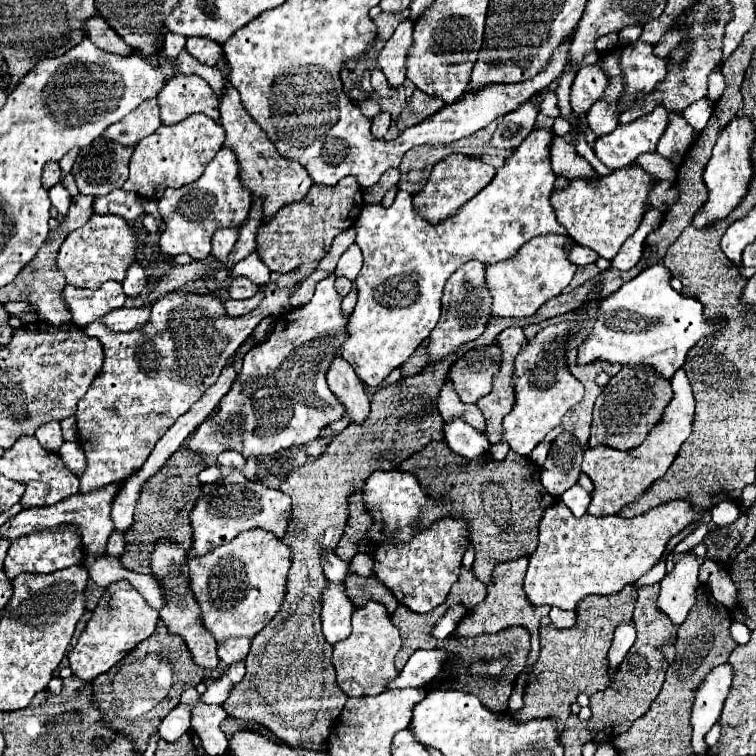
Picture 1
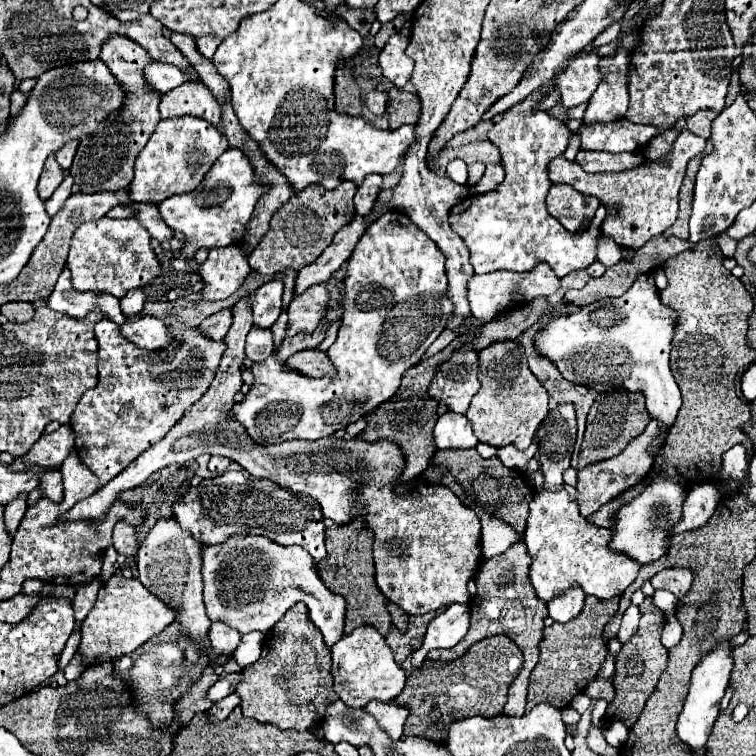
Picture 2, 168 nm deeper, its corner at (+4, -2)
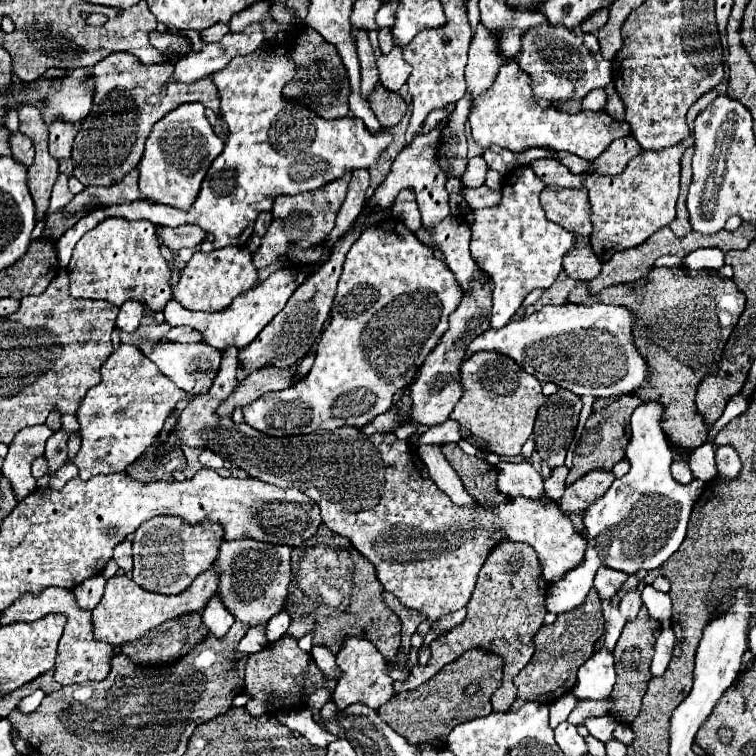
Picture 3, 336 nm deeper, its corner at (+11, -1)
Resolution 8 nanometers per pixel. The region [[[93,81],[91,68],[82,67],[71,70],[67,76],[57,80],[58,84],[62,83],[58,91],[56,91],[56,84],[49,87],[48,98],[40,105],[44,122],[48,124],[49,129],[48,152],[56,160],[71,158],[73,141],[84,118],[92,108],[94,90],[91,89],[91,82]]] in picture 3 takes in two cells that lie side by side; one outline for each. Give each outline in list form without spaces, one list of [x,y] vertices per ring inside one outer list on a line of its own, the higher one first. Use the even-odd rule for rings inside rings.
[[[89,67],[76,68],[69,71],[67,76],[59,78],[57,83],[62,83],[60,89],[56,91],[56,84],[52,84],[48,98],[40,105],[44,122],[49,125],[55,116],[61,116],[68,123],[82,124],[92,108],[93,81]]]
[[[55,116],[52,123],[48,125],[49,139],[48,152],[54,159],[71,158],[73,141],[80,130],[81,124],[68,123],[67,120],[61,119],[61,116]]]

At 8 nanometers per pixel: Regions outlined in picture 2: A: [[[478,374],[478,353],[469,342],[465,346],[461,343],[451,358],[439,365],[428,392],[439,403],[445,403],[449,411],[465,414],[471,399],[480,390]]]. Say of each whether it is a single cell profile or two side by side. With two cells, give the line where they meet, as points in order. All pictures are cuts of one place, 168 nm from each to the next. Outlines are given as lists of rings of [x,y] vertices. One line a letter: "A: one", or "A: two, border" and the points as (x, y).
A: one

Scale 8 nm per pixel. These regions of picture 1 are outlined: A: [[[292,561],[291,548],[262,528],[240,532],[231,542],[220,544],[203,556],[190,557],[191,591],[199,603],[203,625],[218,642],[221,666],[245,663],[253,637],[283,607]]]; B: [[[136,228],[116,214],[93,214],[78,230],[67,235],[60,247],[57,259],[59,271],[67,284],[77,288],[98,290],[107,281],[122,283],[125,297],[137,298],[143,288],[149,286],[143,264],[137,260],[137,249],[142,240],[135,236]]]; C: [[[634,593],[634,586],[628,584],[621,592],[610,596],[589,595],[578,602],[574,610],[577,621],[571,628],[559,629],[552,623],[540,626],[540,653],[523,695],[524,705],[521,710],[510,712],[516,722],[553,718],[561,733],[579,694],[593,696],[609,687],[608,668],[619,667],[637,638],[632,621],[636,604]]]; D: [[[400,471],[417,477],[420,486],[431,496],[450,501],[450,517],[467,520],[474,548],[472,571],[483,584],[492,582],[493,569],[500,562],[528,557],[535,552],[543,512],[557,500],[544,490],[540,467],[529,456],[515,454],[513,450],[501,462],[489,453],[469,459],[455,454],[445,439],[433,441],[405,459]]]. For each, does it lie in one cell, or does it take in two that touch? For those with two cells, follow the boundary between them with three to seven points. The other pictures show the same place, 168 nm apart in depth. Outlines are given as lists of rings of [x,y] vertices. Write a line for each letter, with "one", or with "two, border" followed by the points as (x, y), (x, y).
A: two, border (251, 639), (246, 636), (234, 636), (218, 643)
B: two, border (136, 261), (127, 268), (122, 282)
C: two, border (632, 621), (623, 621), (614, 630), (607, 651), (607, 665), (609, 667)
D: one

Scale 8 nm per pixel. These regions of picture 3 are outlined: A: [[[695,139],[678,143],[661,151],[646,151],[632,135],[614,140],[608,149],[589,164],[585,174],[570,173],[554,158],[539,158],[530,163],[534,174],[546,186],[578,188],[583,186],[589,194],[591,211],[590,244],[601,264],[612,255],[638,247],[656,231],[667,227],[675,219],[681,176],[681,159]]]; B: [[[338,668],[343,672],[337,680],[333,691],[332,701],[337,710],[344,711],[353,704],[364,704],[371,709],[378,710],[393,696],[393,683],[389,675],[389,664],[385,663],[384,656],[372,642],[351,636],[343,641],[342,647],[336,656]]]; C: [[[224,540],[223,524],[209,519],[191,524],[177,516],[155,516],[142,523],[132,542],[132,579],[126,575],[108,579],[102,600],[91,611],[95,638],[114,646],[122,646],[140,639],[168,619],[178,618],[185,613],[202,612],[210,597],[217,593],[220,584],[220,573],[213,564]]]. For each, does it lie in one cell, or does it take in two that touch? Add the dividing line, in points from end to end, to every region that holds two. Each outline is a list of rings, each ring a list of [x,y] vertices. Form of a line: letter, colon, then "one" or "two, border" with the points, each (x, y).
A: two, border (642, 149), (618, 174), (585, 174)
B: one
C: two, border (212, 566), (206, 568), (185, 589), (176, 594), (168, 595), (145, 590), (131, 579)

